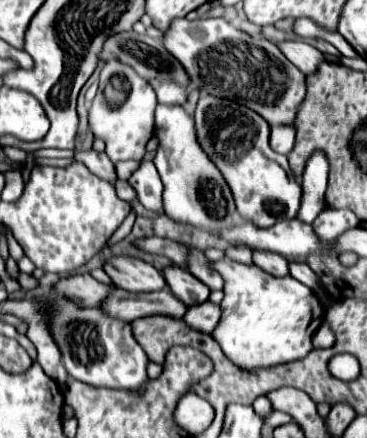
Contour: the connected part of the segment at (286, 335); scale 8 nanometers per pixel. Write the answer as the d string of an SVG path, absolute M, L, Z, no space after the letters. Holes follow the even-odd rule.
M228 257L212 263L212 267L242 267L240 279L224 279L224 299L220 301L220 325L212 331L222 351L242 369L270 367L304 359L312 351L312 335L324 319L318 297L294 277L274 277L256 265L244 265ZM314 295L314 313L312 313ZM314 317L314 325L312 323Z

